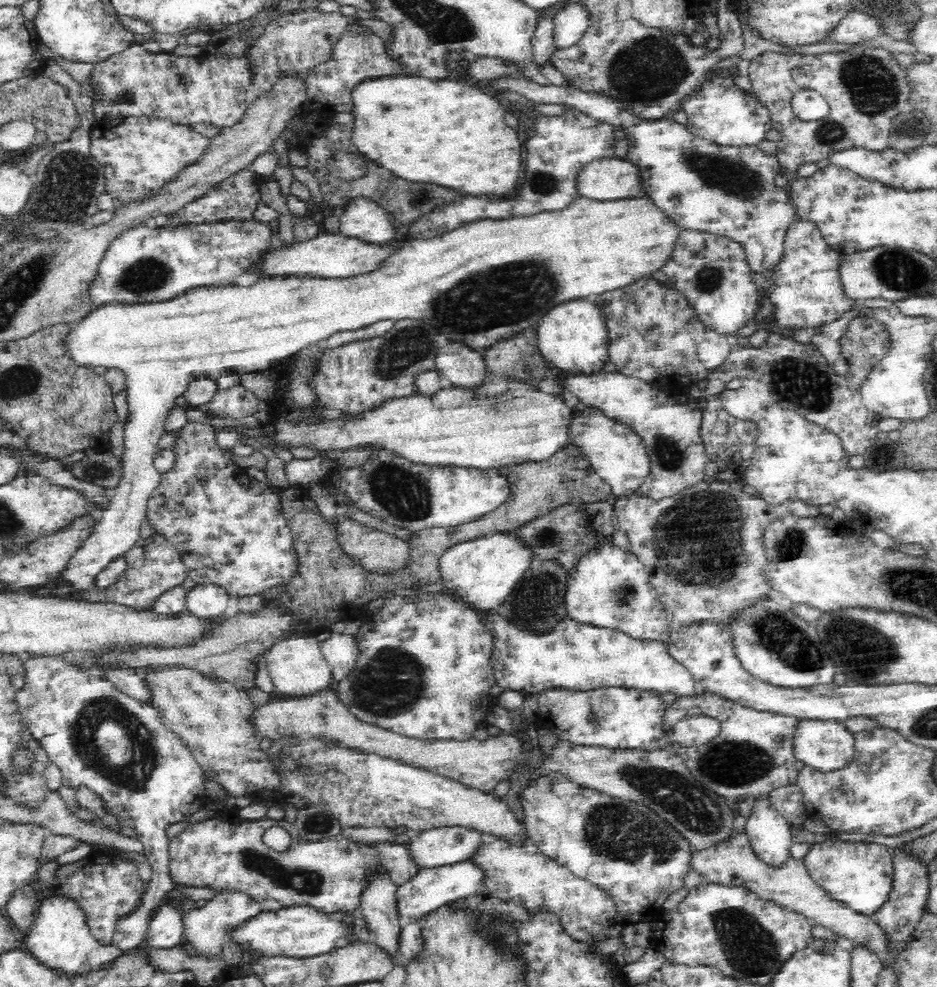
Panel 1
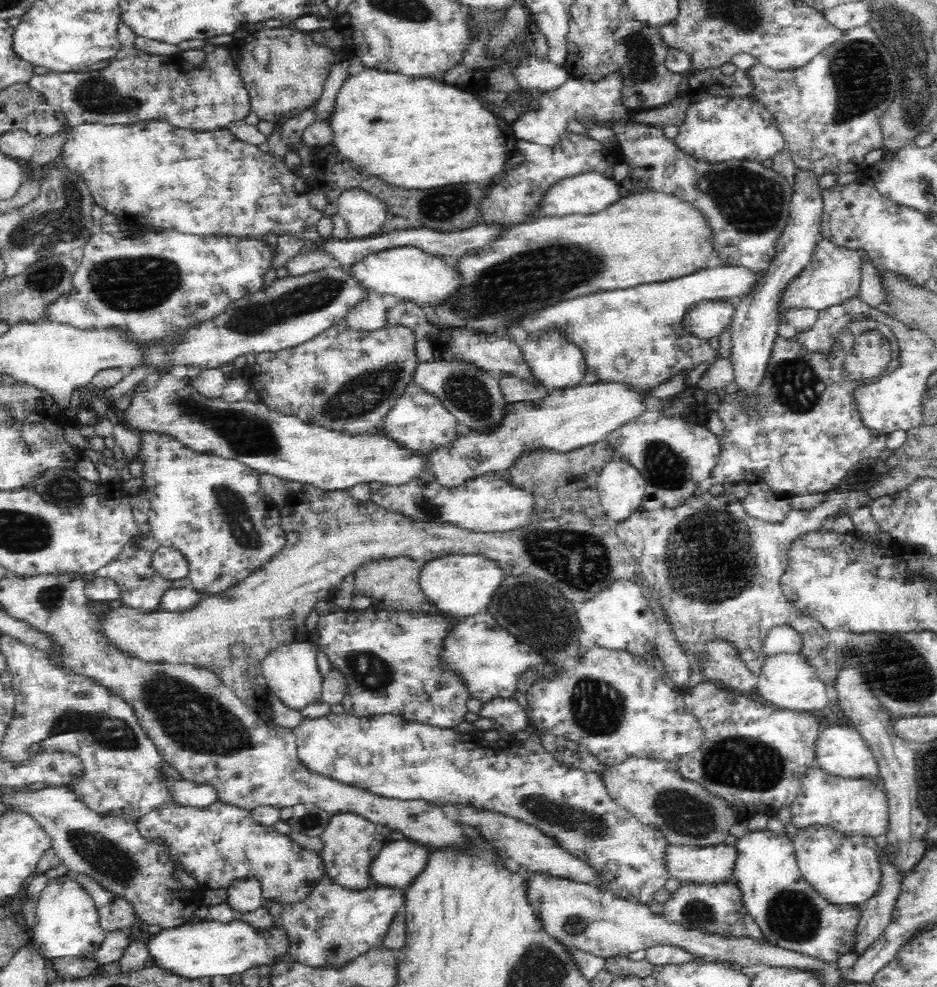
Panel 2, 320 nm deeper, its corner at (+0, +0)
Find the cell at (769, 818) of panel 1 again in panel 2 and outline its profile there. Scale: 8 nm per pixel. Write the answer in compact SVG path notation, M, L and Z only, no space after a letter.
M769 829L750 831L737 839L735 847L738 851L736 868L734 868L736 886L742 892L748 913L753 916L770 944L834 964L840 956L853 952L863 907L834 905L825 900L801 874L792 838L787 837L784 832L776 833Z

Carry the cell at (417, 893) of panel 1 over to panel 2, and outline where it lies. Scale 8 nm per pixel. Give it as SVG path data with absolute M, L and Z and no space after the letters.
M330 878L322 879L319 888L311 893L308 901L298 904L265 903L268 912L273 916L274 925L279 925L288 932L290 946L288 953L291 959L310 966L339 967L347 960L364 954L369 948L382 947L384 938L390 931L396 916L403 915L407 904L407 888L375 886L364 891L352 891L332 883Z

